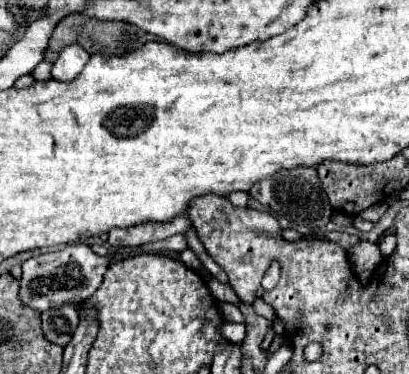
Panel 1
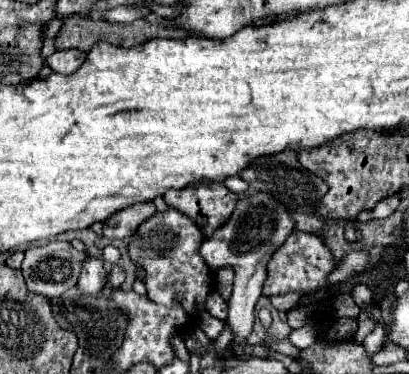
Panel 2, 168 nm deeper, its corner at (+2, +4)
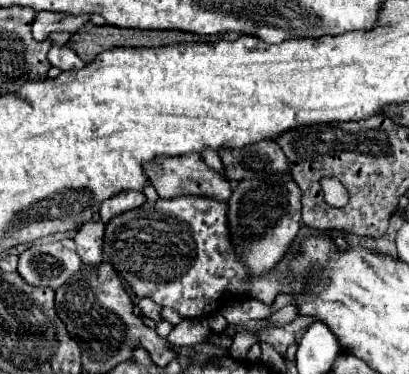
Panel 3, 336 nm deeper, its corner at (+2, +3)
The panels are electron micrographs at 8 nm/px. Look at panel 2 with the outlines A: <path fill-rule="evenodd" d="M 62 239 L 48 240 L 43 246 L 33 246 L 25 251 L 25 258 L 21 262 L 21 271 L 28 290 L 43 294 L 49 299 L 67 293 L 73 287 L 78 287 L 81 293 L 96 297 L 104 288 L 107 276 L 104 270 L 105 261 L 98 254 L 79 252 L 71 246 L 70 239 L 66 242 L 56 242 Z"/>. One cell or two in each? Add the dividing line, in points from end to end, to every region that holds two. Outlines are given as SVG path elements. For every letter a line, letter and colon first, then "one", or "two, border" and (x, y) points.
A: two, border (87, 253), (80, 265), (80, 273), (76, 281), (77, 286)

